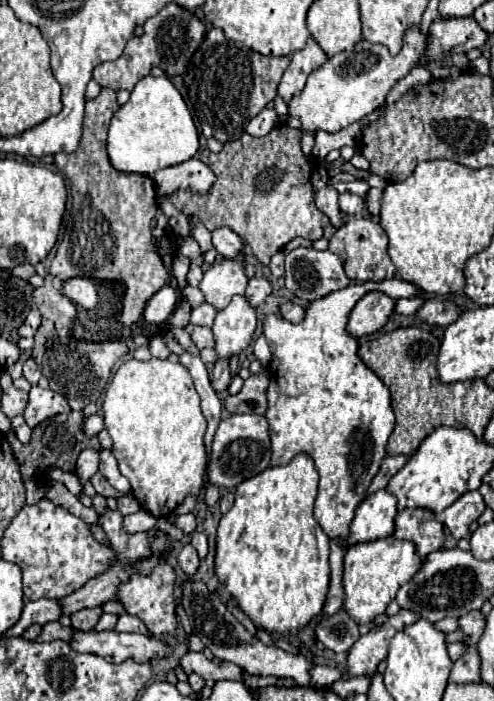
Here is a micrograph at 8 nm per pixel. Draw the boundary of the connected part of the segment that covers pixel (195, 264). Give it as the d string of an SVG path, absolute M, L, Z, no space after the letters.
M197 258L191 262L191 268L189 268L189 274L187 274L187 280L189 280L189 286L197 286L203 278L203 270L201 270L201 264L203 264L203 258Z

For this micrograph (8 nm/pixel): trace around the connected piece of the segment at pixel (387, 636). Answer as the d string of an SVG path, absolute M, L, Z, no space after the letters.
M401 610L397 616L391 616L385 624L375 626L369 634L361 636L347 654L347 672L349 676L373 674L377 664L387 658L387 644L395 636L395 632L419 620L419 614L411 610Z

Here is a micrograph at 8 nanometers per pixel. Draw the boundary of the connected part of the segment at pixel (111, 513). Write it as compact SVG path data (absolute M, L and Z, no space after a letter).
M47 498L39 500L33 506L25 506L13 518L1 540L1 554L3 560L15 562L21 568L23 592L27 600L65 598L69 592L79 590L87 580L105 572L113 558L123 562L135 562L151 556L149 536L145 532L127 534L121 524L123 516L119 510L107 510L99 522L107 532L111 546L99 544L81 518L73 516L61 506L55 506Z

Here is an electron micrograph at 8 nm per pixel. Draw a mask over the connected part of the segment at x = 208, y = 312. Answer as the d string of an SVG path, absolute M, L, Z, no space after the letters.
M203 302L203 304L199 304L197 308L191 310L191 322L198 326L211 326L217 312L218 310L215 310L211 304Z

